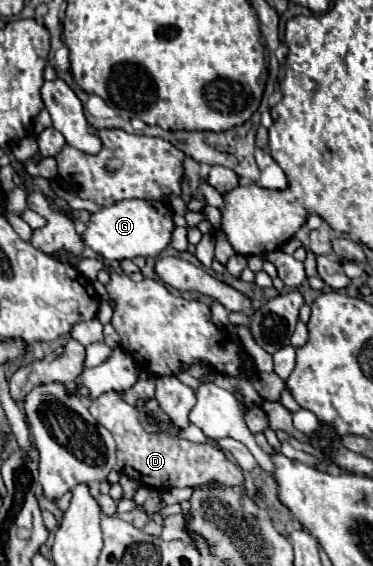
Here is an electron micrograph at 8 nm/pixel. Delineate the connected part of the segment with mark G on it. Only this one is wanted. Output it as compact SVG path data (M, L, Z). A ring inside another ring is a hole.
M123 199L93 213L87 223L87 231L81 237L87 247L101 253L107 261L123 261L137 255L159 257L161 251L171 243L173 229L173 211L167 203L153 205L145 199Z

